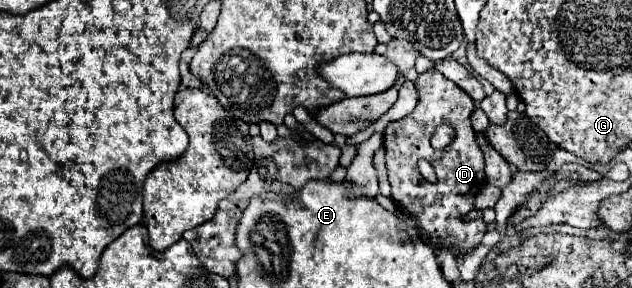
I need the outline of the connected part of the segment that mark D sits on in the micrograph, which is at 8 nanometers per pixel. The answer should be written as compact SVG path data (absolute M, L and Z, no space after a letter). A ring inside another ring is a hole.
M435 69L421 73L415 81L419 103L403 119L393 121L385 129L385 151L387 151L387 169L391 181L391 199L395 205L417 221L419 235L427 239L433 249L451 247L457 253L469 253L481 245L481 239L487 231L483 219L463 223L459 217L475 209L475 195L485 187L485 163L479 143L475 141L475 131L471 127L471 113L475 109L473 99L453 85L453 81L441 77ZM449 123L455 127L457 135L451 145L445 149L431 147L431 135L437 125ZM419 159L425 159L433 165L437 181L429 183L419 173Z

